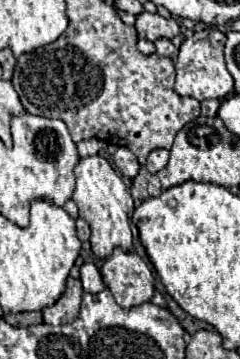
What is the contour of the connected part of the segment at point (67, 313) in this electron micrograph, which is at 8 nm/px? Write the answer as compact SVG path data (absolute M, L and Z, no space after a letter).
M68 278L66 290L58 298L58 302L54 306L42 310L44 322L52 324L52 326L60 326L60 324L72 322L78 316L80 302L82 302L82 284L80 284L80 280Z

